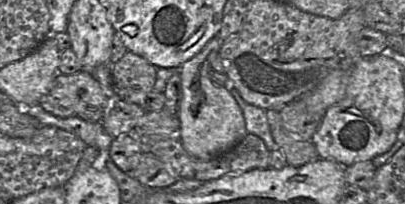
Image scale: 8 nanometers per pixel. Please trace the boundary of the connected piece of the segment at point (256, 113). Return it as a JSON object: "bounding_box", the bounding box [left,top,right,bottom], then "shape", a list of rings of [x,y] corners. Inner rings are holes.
{"bounding_box":[225,79,279,152],"shape":[[[227,79],[225,88],[230,91],[231,95],[240,106],[247,132],[260,137],[270,152],[279,149],[272,137],[266,110],[244,101],[231,80]]]}

